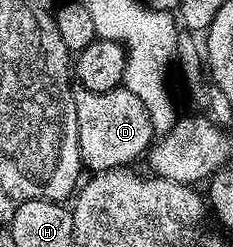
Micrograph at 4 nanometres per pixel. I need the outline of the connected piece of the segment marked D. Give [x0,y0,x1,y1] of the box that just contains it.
[77,87,153,174]

